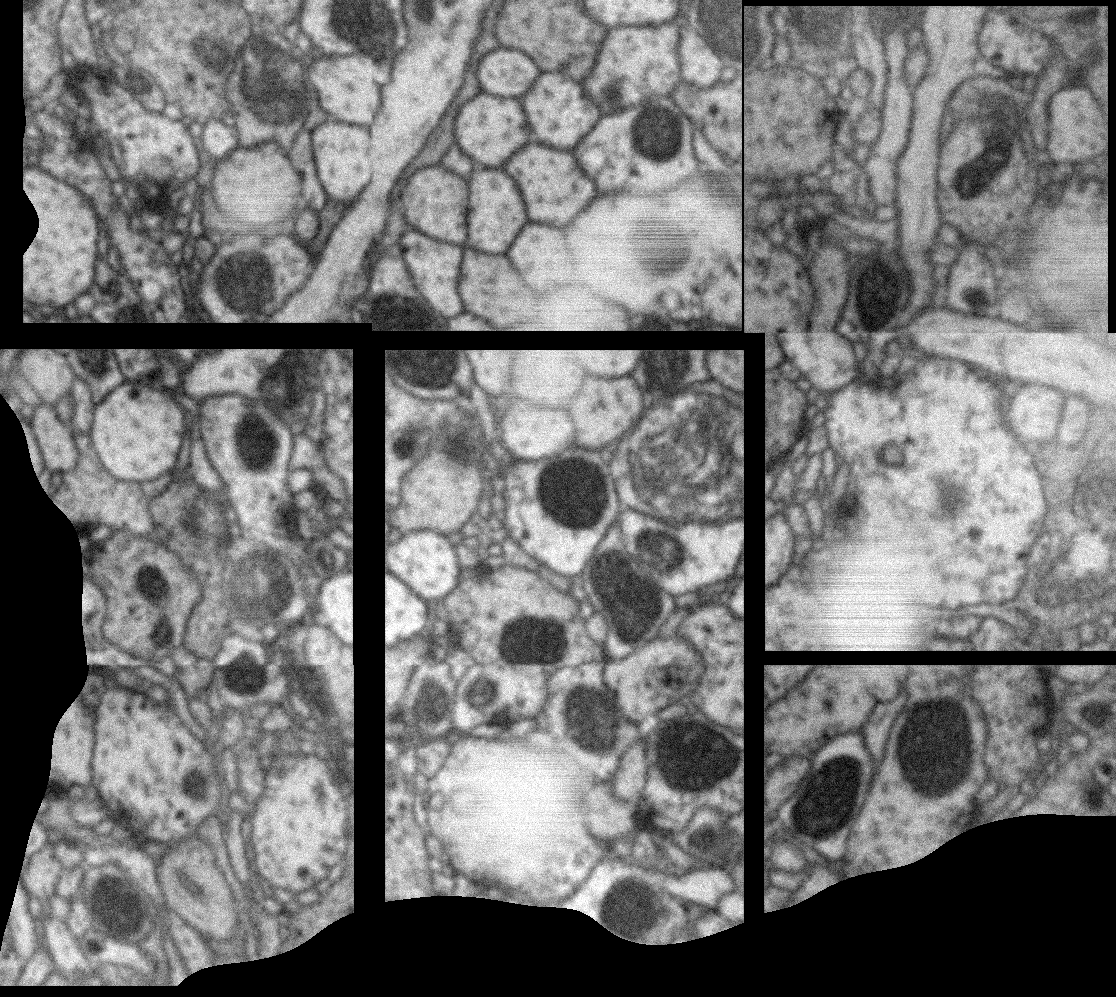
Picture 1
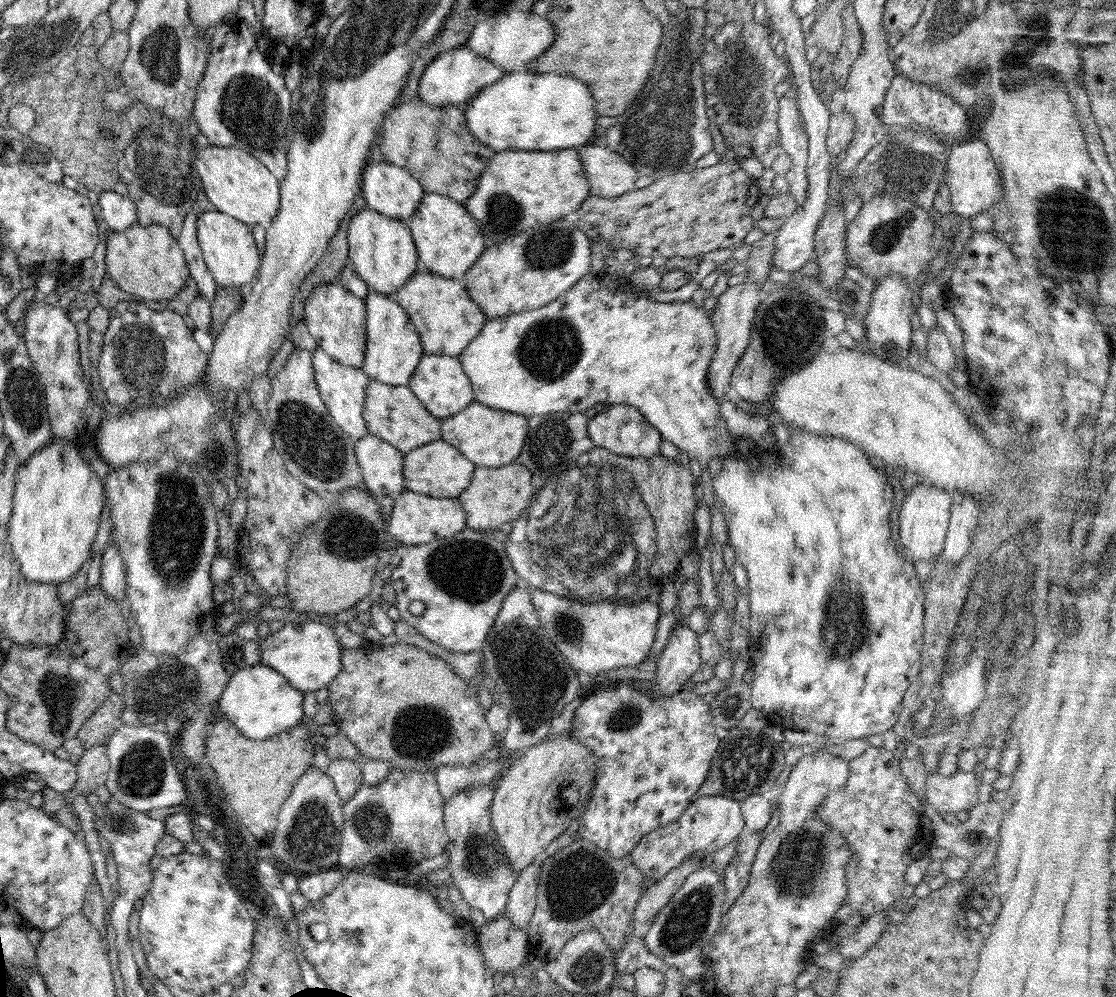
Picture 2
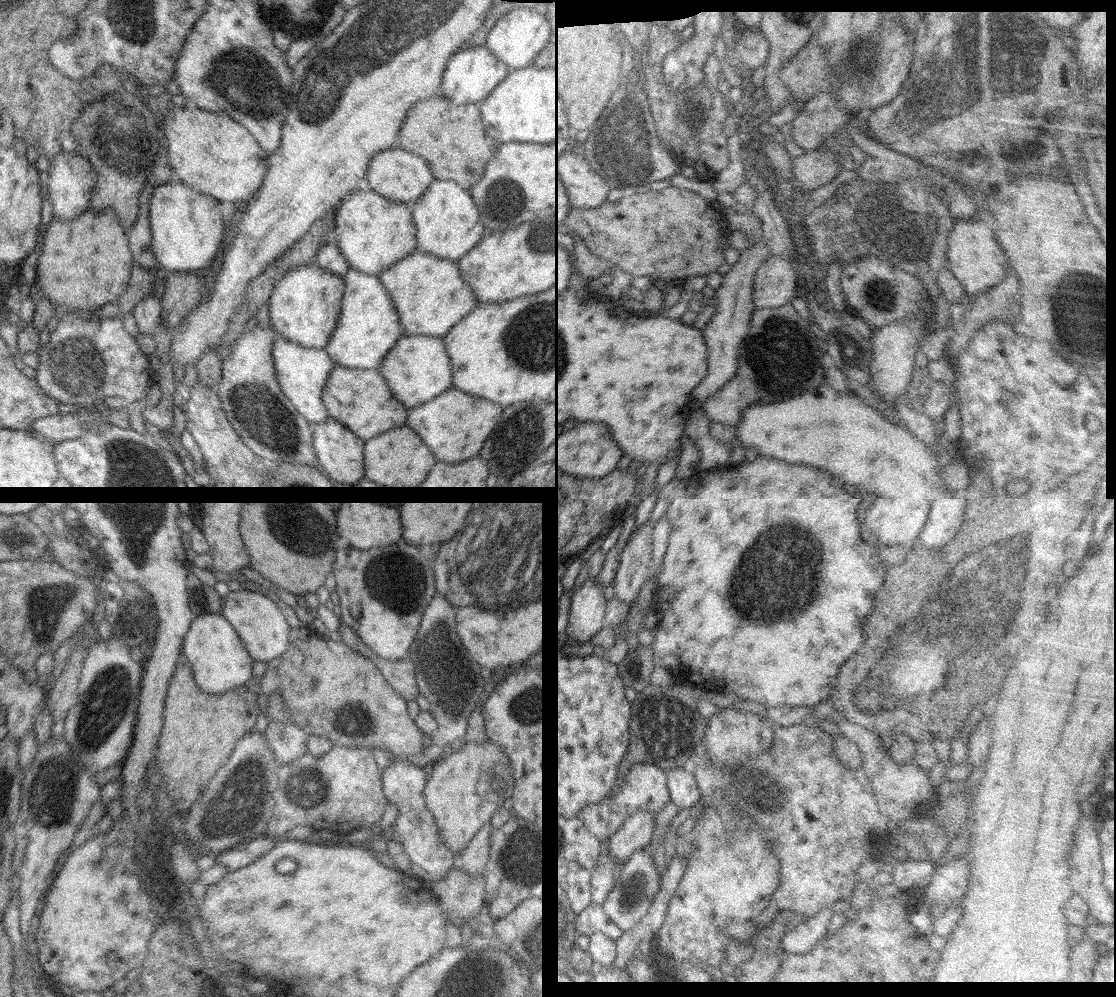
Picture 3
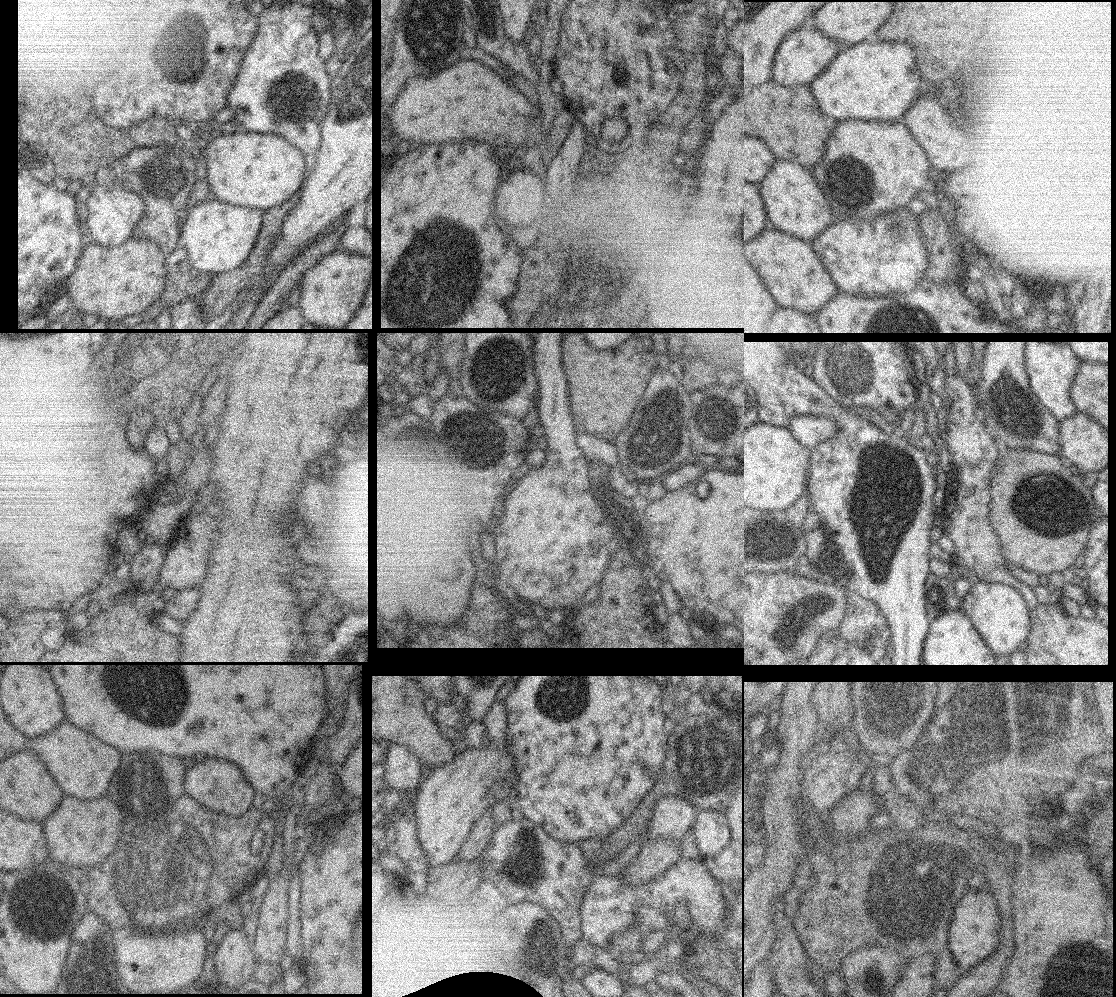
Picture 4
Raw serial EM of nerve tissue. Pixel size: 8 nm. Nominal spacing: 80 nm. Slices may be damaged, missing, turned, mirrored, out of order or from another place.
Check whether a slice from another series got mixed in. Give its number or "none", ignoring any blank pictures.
none

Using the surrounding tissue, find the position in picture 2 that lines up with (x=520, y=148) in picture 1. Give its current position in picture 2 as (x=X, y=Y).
(x=414, y=275)

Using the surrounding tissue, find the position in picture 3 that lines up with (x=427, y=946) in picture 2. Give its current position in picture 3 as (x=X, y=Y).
(x=367, y=903)

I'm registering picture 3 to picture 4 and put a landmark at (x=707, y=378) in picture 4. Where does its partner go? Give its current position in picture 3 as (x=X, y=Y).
(x=299, y=742)

